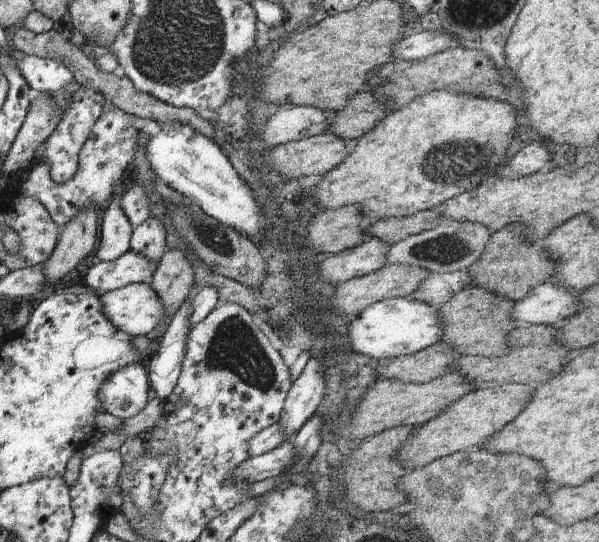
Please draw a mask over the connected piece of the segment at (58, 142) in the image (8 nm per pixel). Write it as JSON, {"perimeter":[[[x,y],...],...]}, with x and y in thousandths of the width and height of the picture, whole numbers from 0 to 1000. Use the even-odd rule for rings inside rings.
{"perimeter":[[[139,159],[120,175],[119,190],[115,190],[109,212],[105,212],[100,227],[92,234],[88,247],[73,264],[75,279],[57,292],[60,303],[82,304],[85,332],[92,339],[109,338],[109,334],[122,330],[122,323],[129,319],[135,275],[145,262],[145,256],[149,256],[149,247],[155,231],[159,231],[159,223],[172,210],[172,192],[177,186],[169,172]]]}

